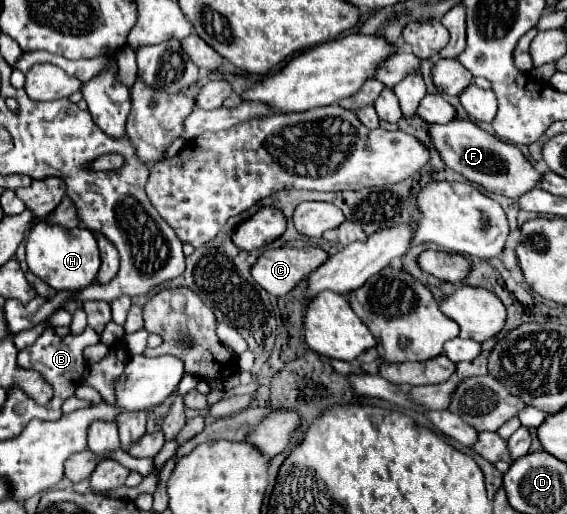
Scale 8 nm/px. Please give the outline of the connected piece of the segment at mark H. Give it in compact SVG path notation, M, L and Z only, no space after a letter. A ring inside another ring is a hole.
M38 221L26 237L26 263L28 269L46 281L56 291L80 291L96 279L100 269L100 253L94 235L84 229L66 229L62 225L52 225L48 221Z

